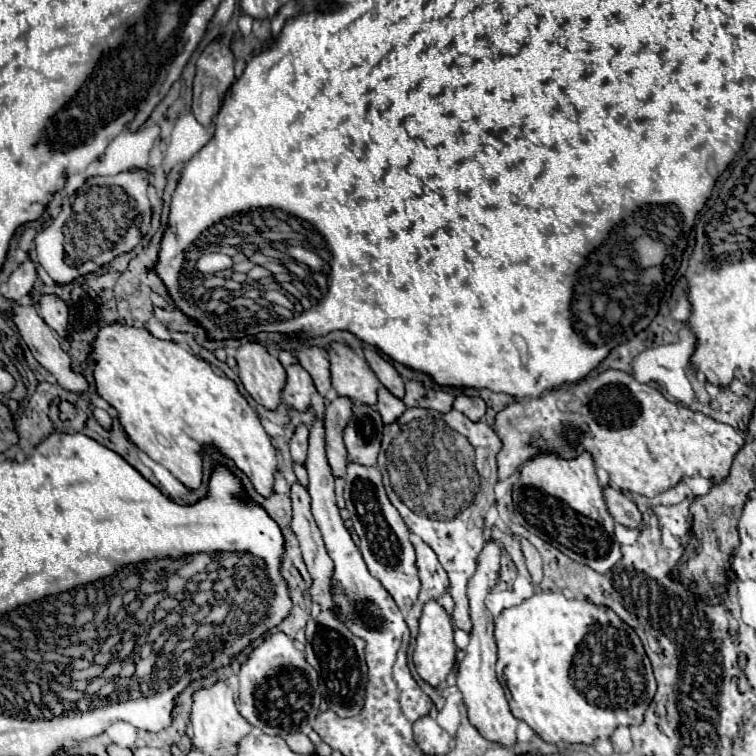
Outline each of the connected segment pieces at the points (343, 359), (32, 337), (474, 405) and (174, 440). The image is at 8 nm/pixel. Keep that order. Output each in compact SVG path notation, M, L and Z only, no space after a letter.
M332 341L326 347L326 353L330 359L332 387L336 389L336 393L346 395L352 401L374 405L380 381L368 367L368 363L360 355L356 355L346 343Z
M14 305L12 321L18 327L18 333L22 335L26 345L30 347L32 355L38 359L38 363L46 367L64 389L76 393L86 391L86 379L70 371L70 357L62 351L58 335L46 325L34 305Z
M456 395L454 409L462 411L470 419L482 419L486 411L486 403L480 397L468 397L468 395Z
M114 321L98 331L88 359L94 365L96 393L118 411L118 421L130 441L150 459L166 467L186 487L196 489L200 485L202 459L198 457L198 451L204 445L212 445L230 457L236 467L248 475L258 493L270 495L270 491L274 491L274 467L278 467L278 461L268 433L258 427L258 413L242 397L236 383L228 377L216 375L210 363L196 357L192 351L186 351L174 341L156 339L146 327L124 325L120 321Z

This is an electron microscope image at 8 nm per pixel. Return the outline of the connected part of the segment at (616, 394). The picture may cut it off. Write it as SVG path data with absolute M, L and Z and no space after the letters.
M608 369L598 377L586 377L578 383L572 383L564 389L554 389L536 399L510 403L496 413L494 431L502 441L502 449L498 453L500 479L506 479L510 473L518 471L518 467L538 451L554 451L570 459L586 449L594 457L596 465L608 471L612 483L644 497L656 497L678 485L682 479L694 475L700 475L710 483L724 481L728 477L734 455L744 445L742 435L734 427L718 423L700 411L676 405L668 401L658 389L638 383L630 373L616 369Z

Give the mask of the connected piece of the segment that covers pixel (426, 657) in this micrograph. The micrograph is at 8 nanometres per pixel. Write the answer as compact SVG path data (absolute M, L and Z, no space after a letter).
M438 601L426 603L422 617L420 617L420 633L416 637L416 647L414 647L414 665L418 675L430 685L430 687L440 687L440 683L446 681L448 673L452 671L456 657L456 647L454 647L454 633L452 633L452 621L444 607Z

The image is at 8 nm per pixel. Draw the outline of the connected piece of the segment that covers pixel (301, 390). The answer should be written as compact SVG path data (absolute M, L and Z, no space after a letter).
M292 363L286 367L286 385L282 389L282 401L302 411L310 407L310 397L316 391L310 375L300 363Z

